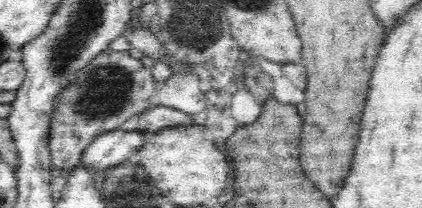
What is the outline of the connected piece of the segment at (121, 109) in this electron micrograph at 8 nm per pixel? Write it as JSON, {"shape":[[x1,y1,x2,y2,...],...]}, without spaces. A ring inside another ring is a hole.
{"shape":[[107,49,104,52,101,52,101,55,97,55,97,57,93,59,93,61,89,63,84,70,79,71,79,73,75,75,73,83,69,83,69,87,65,87,65,91,61,91,61,95,59,95,56,102,53,103,53,108,55,108,55,111,53,111,52,114,53,121,51,121,51,125,49,125,49,149,52,156,52,169,65,170,68,172,71,171,80,162,80,156,85,149,87,149,96,138,99,138,103,133,120,129,127,121,131,120,133,116,138,116,139,114,144,113,151,108,155,108,156,106,169,107,173,110,181,111,187,115,197,115,206,109,206,93,201,90,200,80,193,71,188,71,187,73,176,73,168,80,166,84,159,86,159,84,155,84,155,80,153,80,153,75,150,69,147,69,147,67,141,63,141,60,131,57,128,51,113,51,111,49]]}

